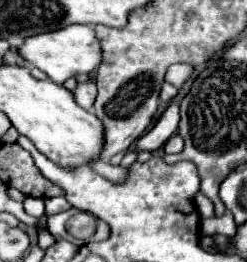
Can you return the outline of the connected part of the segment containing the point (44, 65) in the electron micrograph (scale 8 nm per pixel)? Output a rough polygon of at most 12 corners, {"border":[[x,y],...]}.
{"border":[[91,25],[33,35],[19,55],[63,83],[91,73],[101,49]]}

